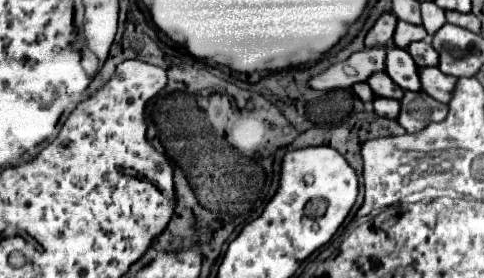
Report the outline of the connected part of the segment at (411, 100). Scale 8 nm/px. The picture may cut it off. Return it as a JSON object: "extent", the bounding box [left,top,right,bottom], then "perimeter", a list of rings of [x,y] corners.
{"extent":[397,92,447,132],"perimeter":[[[405,92],[405,98],[401,100],[401,114],[397,122],[407,132],[419,132],[427,128],[431,122],[441,122],[447,118],[447,104],[437,102],[429,94],[417,94],[417,92]]]}

